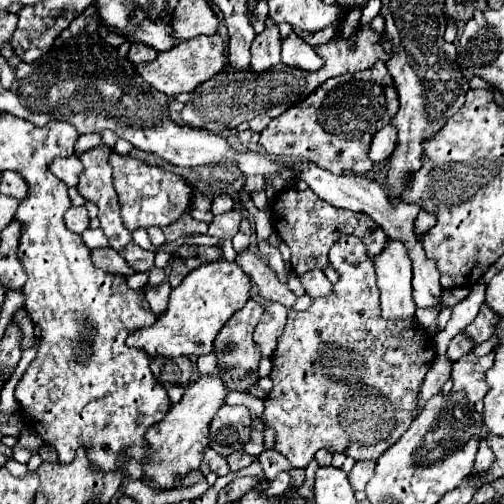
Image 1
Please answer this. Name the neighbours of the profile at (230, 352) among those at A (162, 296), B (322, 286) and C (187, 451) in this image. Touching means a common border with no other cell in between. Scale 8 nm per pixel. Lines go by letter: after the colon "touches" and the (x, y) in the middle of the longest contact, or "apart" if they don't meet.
A: apart
B: apart
C: touches (222, 382)

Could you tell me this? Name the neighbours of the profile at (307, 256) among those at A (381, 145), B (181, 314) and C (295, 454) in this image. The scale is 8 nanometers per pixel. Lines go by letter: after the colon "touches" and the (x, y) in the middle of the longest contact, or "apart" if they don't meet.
A: apart
B: apart
C: touches (346, 235)

